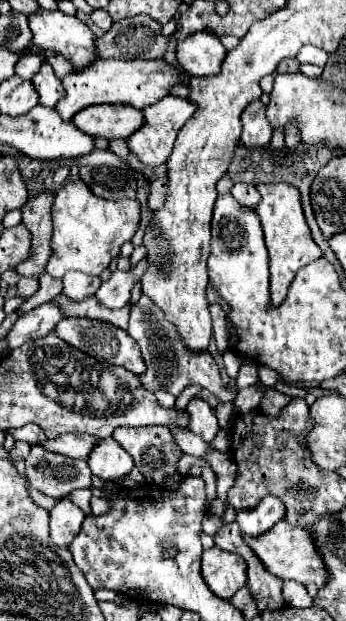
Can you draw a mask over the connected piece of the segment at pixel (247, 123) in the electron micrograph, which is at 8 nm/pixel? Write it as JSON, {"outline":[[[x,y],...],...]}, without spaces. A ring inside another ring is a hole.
{"outline":[[[254,100],[242,112],[242,144],[244,146],[266,146],[272,138],[272,126],[266,118],[266,104],[262,100]]]}

